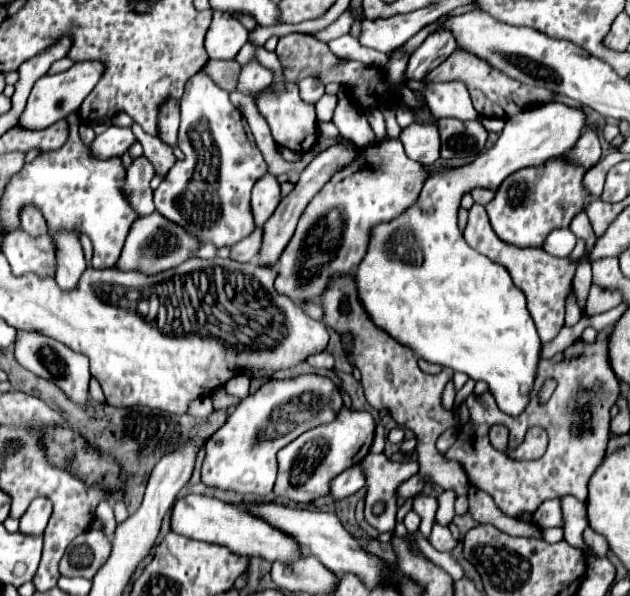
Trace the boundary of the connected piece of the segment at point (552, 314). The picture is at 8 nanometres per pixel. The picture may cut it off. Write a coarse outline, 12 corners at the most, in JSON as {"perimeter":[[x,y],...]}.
{"perimeter":[[470,207],[464,239],[508,269],[542,343],[564,327],[566,295],[584,257],[510,247],[486,209]]}

